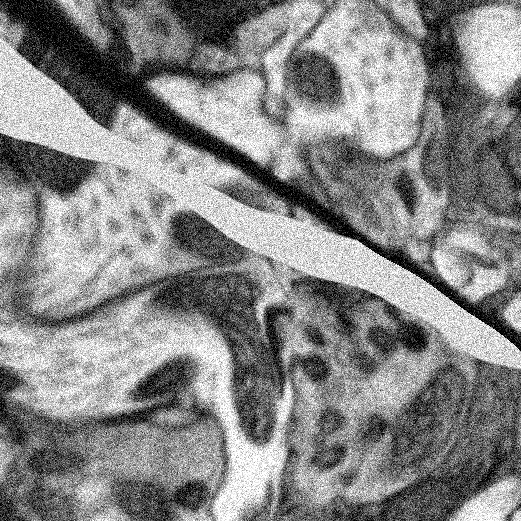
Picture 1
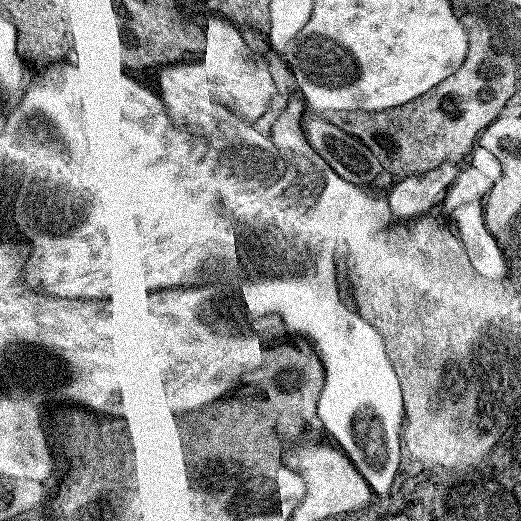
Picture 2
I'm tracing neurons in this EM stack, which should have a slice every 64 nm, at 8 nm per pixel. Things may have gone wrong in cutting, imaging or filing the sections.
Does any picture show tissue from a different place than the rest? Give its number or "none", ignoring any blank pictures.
none

